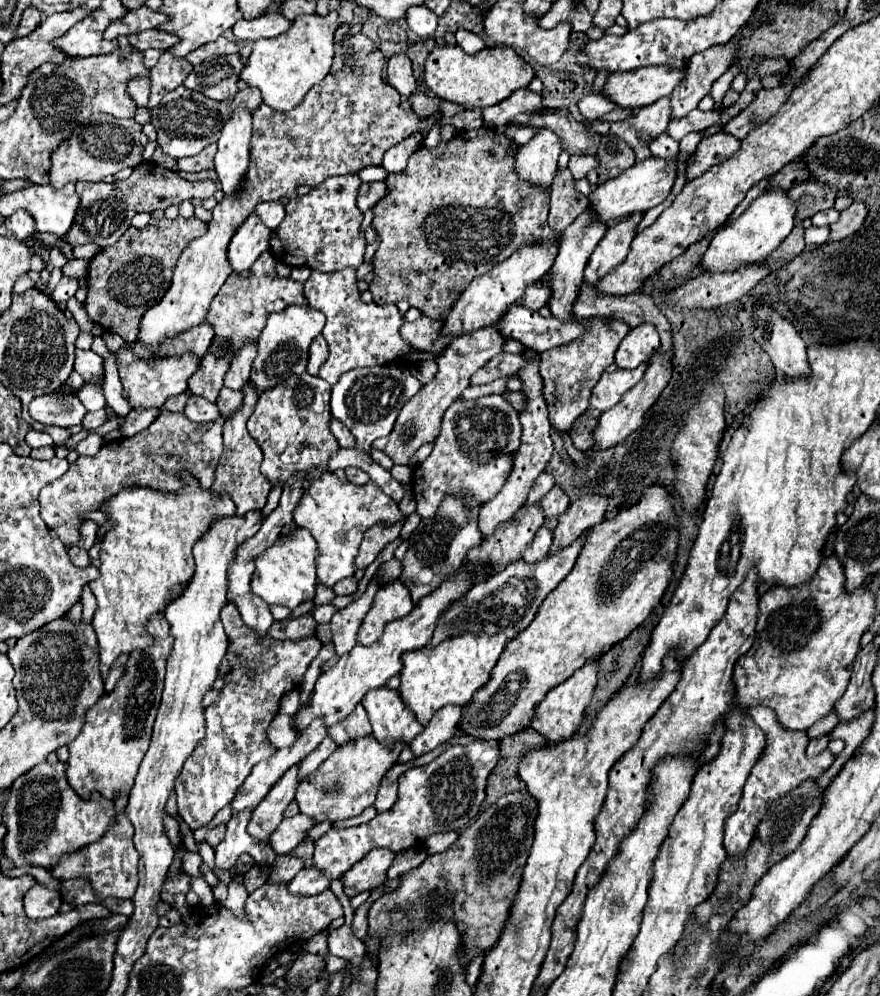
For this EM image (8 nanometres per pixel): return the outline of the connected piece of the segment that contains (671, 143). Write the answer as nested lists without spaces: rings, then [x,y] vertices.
[[[660,134],[660,138],[654,138],[654,142],[650,142],[650,152],[656,158],[672,160],[678,154],[678,142],[674,138],[670,138],[668,134]]]

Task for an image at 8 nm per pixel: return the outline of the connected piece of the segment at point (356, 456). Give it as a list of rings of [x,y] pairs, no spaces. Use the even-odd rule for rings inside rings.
[[[374,366],[374,368],[356,368],[350,370],[346,374],[340,376],[340,380],[332,386],[332,398],[330,398],[330,408],[332,408],[332,416],[340,416],[340,420],[350,426],[350,432],[356,438],[356,448],[352,450],[340,450],[336,454],[332,454],[328,470],[334,472],[338,468],[346,468],[346,466],[358,466],[362,468],[370,480],[382,488],[382,492],[386,496],[390,496],[394,502],[402,500],[402,486],[390,476],[388,470],[384,470],[382,466],[378,466],[376,462],[372,462],[370,458],[370,444],[376,438],[388,436],[392,432],[394,420],[398,418],[404,402],[408,402],[412,396],[416,396],[420,392],[422,384],[418,378],[414,378],[408,370],[398,370],[398,368],[390,368],[390,366]]]

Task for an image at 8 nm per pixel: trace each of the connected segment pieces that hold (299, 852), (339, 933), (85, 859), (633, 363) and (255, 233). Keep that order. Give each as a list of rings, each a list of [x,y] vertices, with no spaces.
[[[302,842],[298,844],[288,856],[294,856],[294,858],[300,858],[304,862],[304,868],[312,868],[314,866],[314,860],[312,860],[312,852],[314,852],[314,842]]]
[[[333,880],[330,889],[338,897],[344,910],[344,926],[340,926],[338,930],[330,932],[328,936],[328,948],[334,956],[346,958],[351,962],[351,975],[353,980],[359,979],[359,969],[365,956],[367,955],[366,944],[362,940],[358,940],[352,934],[352,920],[354,920],[354,910],[350,905],[350,898],[344,893],[343,884],[340,880]]]
[[[120,794],[116,798],[116,816],[118,822],[108,830],[100,842],[94,842],[92,846],[68,854],[66,858],[60,860],[60,866],[52,872],[54,878],[58,880],[68,880],[68,878],[88,878],[94,884],[94,890],[104,898],[104,896],[116,896],[116,898],[132,898],[138,886],[138,852],[132,842],[132,824],[128,818],[124,818],[124,802],[128,802],[128,794]]]
[[[640,324],[632,328],[616,350],[618,368],[632,370],[650,360],[650,356],[660,348],[658,332],[652,324]]]
[[[252,212],[236,230],[228,246],[228,262],[236,274],[250,270],[250,266],[258,260],[258,256],[270,250],[272,230],[260,220],[256,212]]]

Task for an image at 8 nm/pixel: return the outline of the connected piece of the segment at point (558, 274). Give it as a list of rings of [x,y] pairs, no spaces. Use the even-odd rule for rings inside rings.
[[[584,216],[576,218],[576,222],[572,222],[560,236],[560,248],[558,248],[558,256],[556,262],[552,266],[552,278],[556,278],[556,292],[550,298],[548,306],[552,310],[552,316],[556,318],[570,318],[572,316],[572,298],[576,298],[576,290],[580,288],[580,282],[584,282],[582,272],[584,266],[590,258],[590,254],[594,252],[594,248],[598,246],[598,242],[604,238],[608,226],[592,226],[592,230],[584,230]]]

